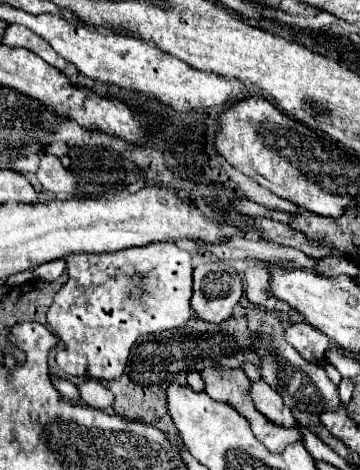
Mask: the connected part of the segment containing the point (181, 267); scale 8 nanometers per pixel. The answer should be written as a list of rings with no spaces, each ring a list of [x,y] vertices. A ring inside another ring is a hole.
[[[153,242],[147,246],[133,246],[133,248],[125,248],[125,250],[117,250],[117,252],[105,252],[105,254],[69,254],[67,256],[67,274],[69,274],[69,282],[57,292],[49,312],[47,312],[47,322],[51,326],[51,330],[55,332],[55,336],[63,342],[63,348],[57,352],[57,364],[59,368],[69,374],[69,376],[81,376],[81,378],[95,378],[95,380],[117,380],[121,378],[131,346],[135,344],[135,340],[139,336],[145,334],[153,334],[153,332],[163,332],[163,330],[173,330],[177,326],[183,326],[189,318],[193,318],[191,306],[189,306],[189,298],[191,298],[191,254],[187,250],[177,248],[171,242]]]

